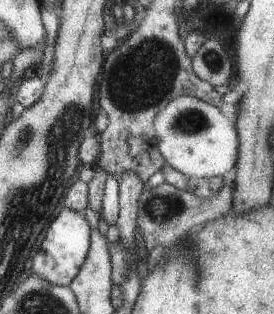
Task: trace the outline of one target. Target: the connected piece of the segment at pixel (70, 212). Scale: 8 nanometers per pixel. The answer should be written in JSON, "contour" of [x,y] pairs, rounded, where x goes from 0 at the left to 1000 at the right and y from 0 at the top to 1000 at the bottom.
{"contour":[[[270,662],[230,666],[197,701],[197,713],[182,713],[146,796],[117,818],[113,866],[175,898],[255,911],[310,847],[336,777],[336,748],[336,726],[307,694],[307,675],[277,675]]]}

